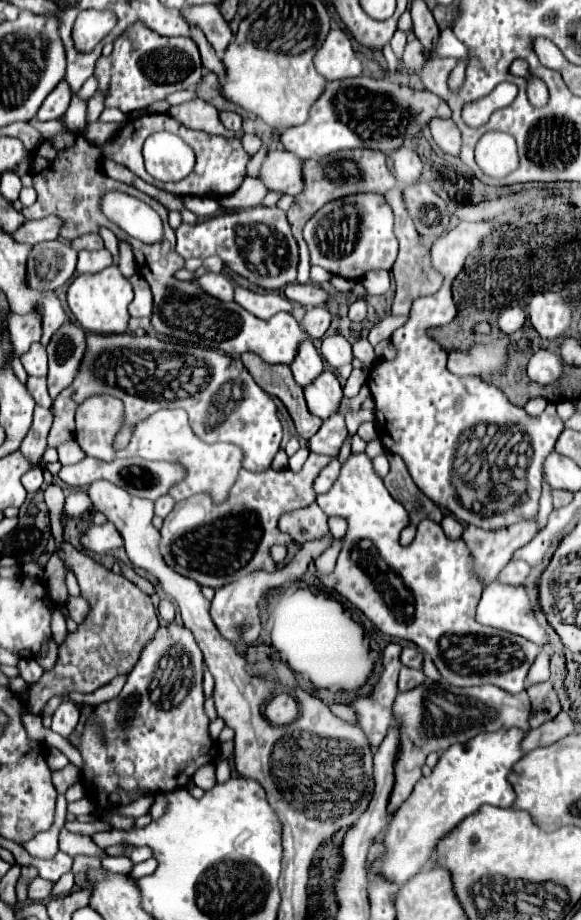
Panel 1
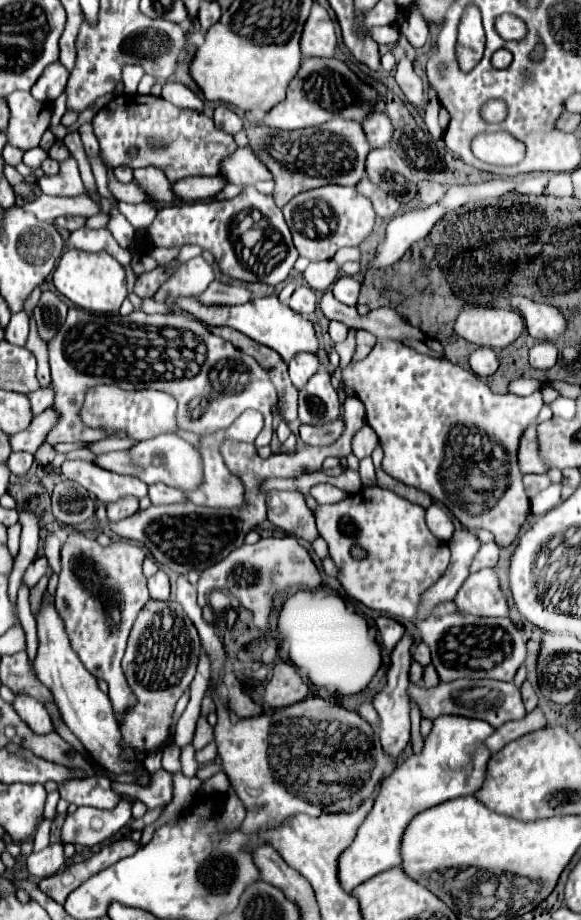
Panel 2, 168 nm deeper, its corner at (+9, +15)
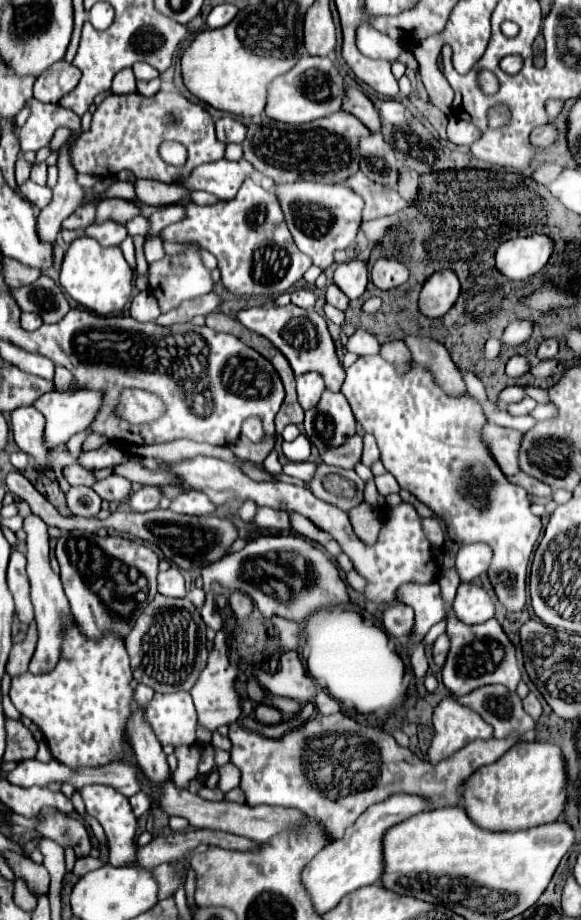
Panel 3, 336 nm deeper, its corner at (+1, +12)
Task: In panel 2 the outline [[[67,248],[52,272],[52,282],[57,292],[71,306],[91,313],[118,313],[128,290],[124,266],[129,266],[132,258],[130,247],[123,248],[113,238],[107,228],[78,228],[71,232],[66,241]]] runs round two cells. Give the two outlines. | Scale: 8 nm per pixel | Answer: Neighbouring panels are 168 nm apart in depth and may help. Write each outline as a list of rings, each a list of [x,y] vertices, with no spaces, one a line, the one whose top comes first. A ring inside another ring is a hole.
[[[78,228],[78,230],[71,232],[69,240],[66,241],[66,245],[67,247],[87,253],[107,252],[121,266],[129,266],[134,257],[130,247],[123,248],[119,246],[118,242],[113,238],[111,231],[107,228]]]
[[[67,247],[52,272],[52,282],[60,296],[71,306],[91,313],[118,313],[121,304],[128,297],[123,268],[107,252],[87,253]]]

